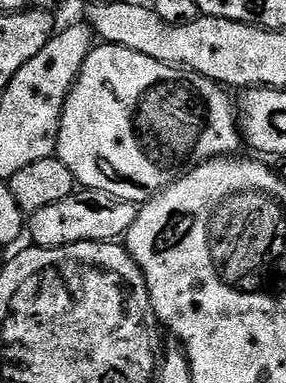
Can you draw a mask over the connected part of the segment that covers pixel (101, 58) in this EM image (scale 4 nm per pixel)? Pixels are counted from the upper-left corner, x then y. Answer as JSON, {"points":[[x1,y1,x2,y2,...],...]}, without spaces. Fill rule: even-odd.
{"points":[[98,44,90,49,83,67,79,71,77,81,71,87,71,91,65,100,65,106,61,112,61,126,59,127,59,137,57,139,56,156,71,171,74,182,82,190,95,193,106,193,112,197,118,197,124,201,134,203,144,203,156,193,168,187,171,182,177,180,179,174,186,168,185,160,194,157,194,162,209,161,213,157,228,157,238,152,237,148,242,148,243,138,239,128,239,117,235,112,235,105,229,102,229,97,224,88,217,82,207,79,198,73,192,73,189,69,178,69,175,65,164,65,147,55,139,55,139,51,131,51,127,47,118,45]]}

